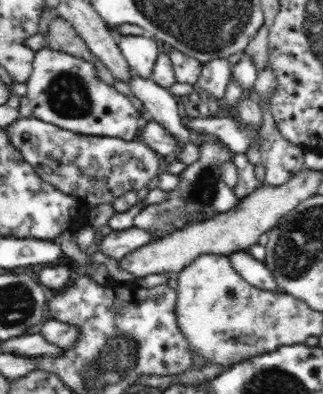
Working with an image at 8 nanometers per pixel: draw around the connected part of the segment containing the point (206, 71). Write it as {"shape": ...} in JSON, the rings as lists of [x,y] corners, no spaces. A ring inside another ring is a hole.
{"shape":[[[212,59],[203,63],[197,82],[204,94],[220,101],[222,97],[224,98],[230,75],[230,64],[227,59]]]}

